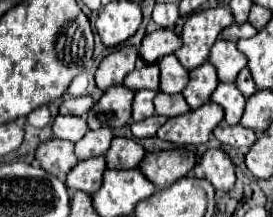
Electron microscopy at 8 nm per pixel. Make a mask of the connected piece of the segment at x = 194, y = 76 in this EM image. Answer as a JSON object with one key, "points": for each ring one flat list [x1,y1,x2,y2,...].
{"points":[[205,62,203,66,189,72,189,84,181,92,189,104,189,108,199,108,201,104,209,102,211,92,217,88,219,78,215,74,215,68,211,62]]}

